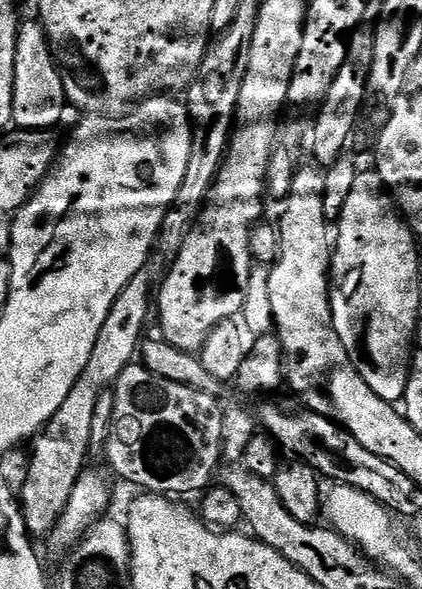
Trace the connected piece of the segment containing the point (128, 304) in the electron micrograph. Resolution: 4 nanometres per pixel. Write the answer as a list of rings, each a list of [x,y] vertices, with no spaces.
[[[149,272],[138,273],[120,291],[100,335],[96,335],[96,347],[92,347],[92,356],[84,367],[76,387],[68,391],[68,399],[60,406],[60,411],[42,427],[41,433],[33,438],[34,450],[30,453],[30,466],[26,469],[26,478],[20,489],[22,518],[26,521],[26,530],[35,538],[42,539],[51,533],[60,515],[72,499],[72,487],[80,479],[83,469],[87,468],[86,456],[92,453],[90,436],[92,435],[92,414],[96,412],[96,399],[105,389],[111,388],[123,375],[125,369],[135,360],[143,340],[142,328],[146,325],[146,316],[152,313],[152,289],[150,293]]]

